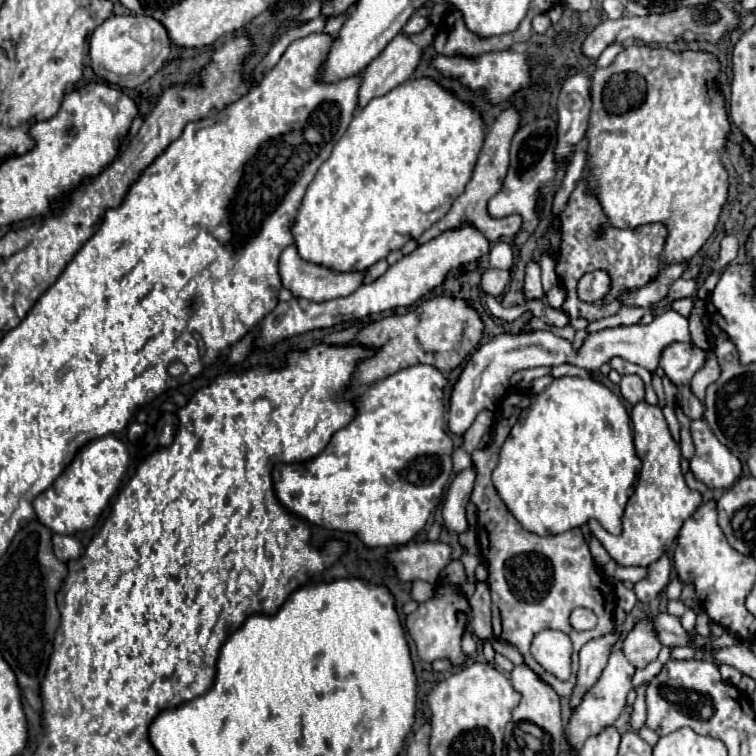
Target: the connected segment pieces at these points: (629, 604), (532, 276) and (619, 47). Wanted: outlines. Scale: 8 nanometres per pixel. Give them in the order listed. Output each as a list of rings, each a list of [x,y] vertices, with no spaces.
[[[615,582],[616,584],[612,586],[615,592],[617,605],[622,607],[624,611],[629,614],[637,603],[637,597],[635,596],[635,593],[632,590],[626,588],[622,582]]]
[[[529,262],[527,272],[525,272],[525,298],[527,298],[527,302],[533,302],[533,300],[541,300],[543,296],[545,296],[545,292],[541,288],[539,264]]]
[[[611,44],[611,46],[597,58],[595,66],[609,66],[609,64],[615,60],[615,56],[617,56],[619,52],[623,52],[623,50],[625,50],[623,44]]]

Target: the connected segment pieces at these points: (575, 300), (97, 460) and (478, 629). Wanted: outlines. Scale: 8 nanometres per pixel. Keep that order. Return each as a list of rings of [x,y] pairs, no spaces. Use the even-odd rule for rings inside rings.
[[[581,180],[573,194],[569,196],[567,208],[561,214],[561,252],[559,252],[559,264],[557,264],[557,274],[561,284],[567,288],[567,300],[563,304],[563,312],[571,318],[585,318],[587,322],[595,322],[607,316],[613,316],[619,312],[621,304],[617,302],[617,296],[623,290],[639,288],[653,280],[661,266],[659,266],[659,254],[661,246],[665,242],[665,230],[661,226],[639,226],[637,230],[613,230],[607,226],[603,210],[597,202],[597,198],[585,194],[585,182]],[[595,228],[603,228],[603,236],[595,236]],[[603,270],[611,278],[611,288],[605,294],[601,304],[587,304],[581,302],[577,296],[577,282],[583,274]]]
[[[113,434],[87,442],[61,472],[61,476],[33,500],[33,510],[39,522],[57,534],[75,534],[91,528],[119,488],[128,462],[126,444]]]
[[[485,588],[479,592],[476,590],[469,599],[471,606],[471,624],[473,625],[473,634],[483,642],[493,638],[491,626],[491,596],[489,590],[485,592]]]

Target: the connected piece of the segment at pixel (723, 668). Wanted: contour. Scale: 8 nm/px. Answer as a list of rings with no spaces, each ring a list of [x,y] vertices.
[[[721,664],[719,666],[719,670],[723,680],[735,686],[740,682],[742,678],[742,674],[738,670],[729,665]]]

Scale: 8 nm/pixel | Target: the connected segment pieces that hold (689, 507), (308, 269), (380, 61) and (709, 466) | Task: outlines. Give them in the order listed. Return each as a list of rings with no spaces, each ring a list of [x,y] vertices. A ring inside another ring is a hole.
[[[639,402],[631,410],[631,422],[633,422],[633,436],[635,436],[635,450],[637,458],[641,458],[641,474],[635,486],[635,494],[629,498],[625,514],[623,514],[623,532],[619,536],[609,534],[597,520],[589,520],[589,530],[595,534],[595,538],[603,544],[607,554],[619,564],[619,566],[649,566],[655,560],[659,560],[667,548],[673,544],[675,534],[679,534],[683,522],[693,516],[693,512],[701,506],[701,494],[695,490],[689,490],[685,484],[685,478],[679,468],[681,450],[675,444],[675,440],[669,434],[667,422],[663,418],[663,412],[659,406],[651,406],[647,402]]]
[[[287,246],[281,252],[281,258],[279,258],[279,276],[281,276],[283,288],[287,288],[295,298],[305,298],[305,300],[311,300],[311,302],[327,302],[327,300],[335,300],[335,298],[353,294],[361,286],[361,280],[363,280],[365,272],[337,274],[337,272],[331,272],[323,266],[309,264],[305,260],[301,260],[299,254],[297,254],[297,248]]]
[[[429,24],[421,34],[415,34],[415,36],[403,36],[403,32],[397,34],[389,42],[389,46],[361,72],[361,86],[359,86],[359,104],[357,104],[357,110],[365,108],[369,104],[369,100],[373,100],[377,96],[385,96],[387,92],[391,92],[399,84],[407,82],[409,76],[413,74],[413,70],[417,68],[419,60],[421,60],[423,48],[427,44],[431,44],[433,38],[435,38],[435,26],[433,24]]]
[[[691,420],[689,430],[695,444],[695,456],[691,458],[693,476],[711,490],[727,490],[733,486],[741,476],[739,458],[717,442],[705,420]]]

